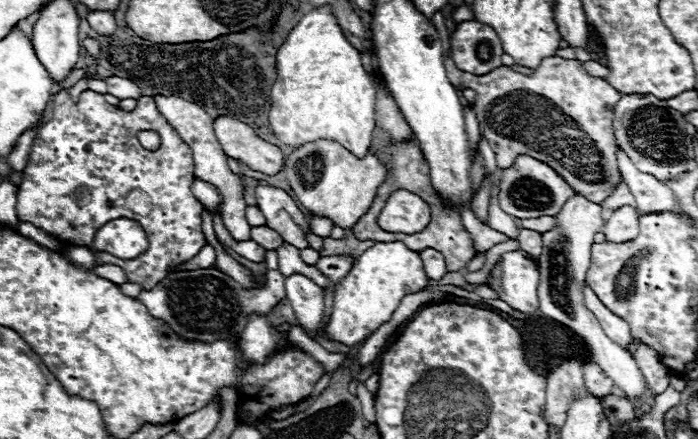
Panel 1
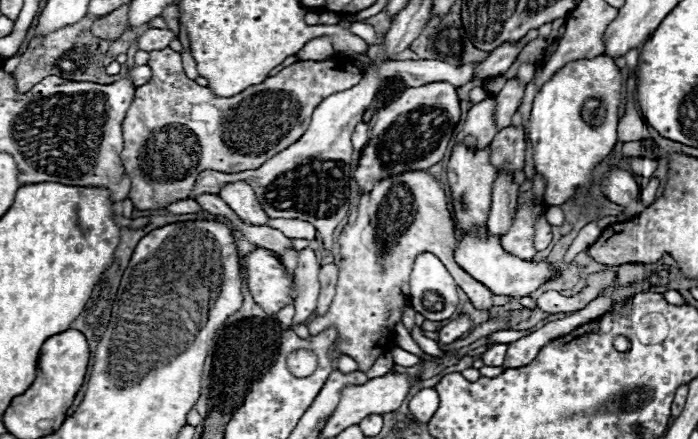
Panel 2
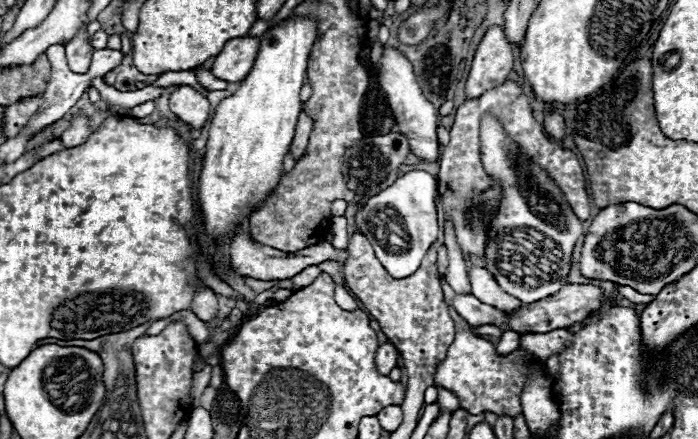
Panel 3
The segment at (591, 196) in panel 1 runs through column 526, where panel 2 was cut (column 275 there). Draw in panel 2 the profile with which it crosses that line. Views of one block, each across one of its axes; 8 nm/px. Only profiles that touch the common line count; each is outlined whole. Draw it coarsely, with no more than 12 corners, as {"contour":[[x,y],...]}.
{"contour":[[152,50],[122,122],[136,210],[256,170],[362,72],[304,60],[232,98]]}

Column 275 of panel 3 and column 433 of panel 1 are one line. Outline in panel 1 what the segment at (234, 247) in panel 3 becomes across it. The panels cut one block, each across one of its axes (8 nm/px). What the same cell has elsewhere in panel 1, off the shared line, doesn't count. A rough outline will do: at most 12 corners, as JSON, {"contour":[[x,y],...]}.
{"contour":[[426,248],[420,252],[424,272],[430,280],[444,278],[444,256]]}

